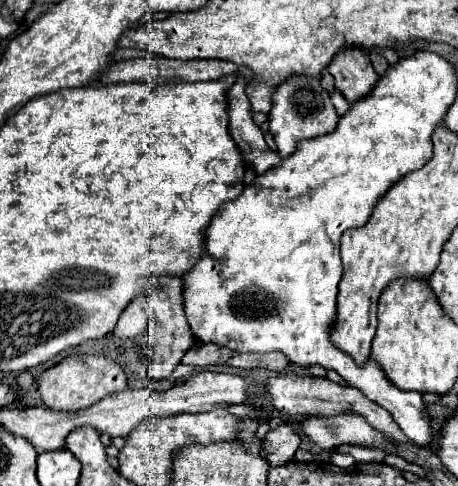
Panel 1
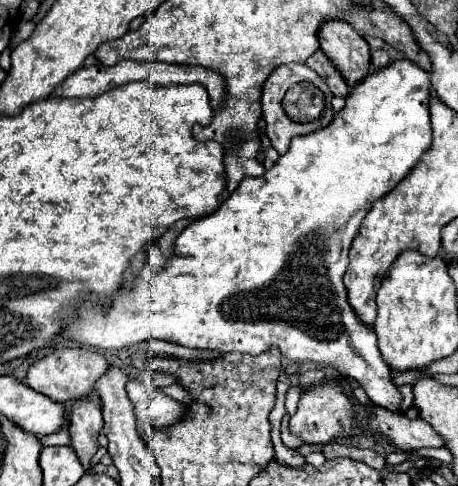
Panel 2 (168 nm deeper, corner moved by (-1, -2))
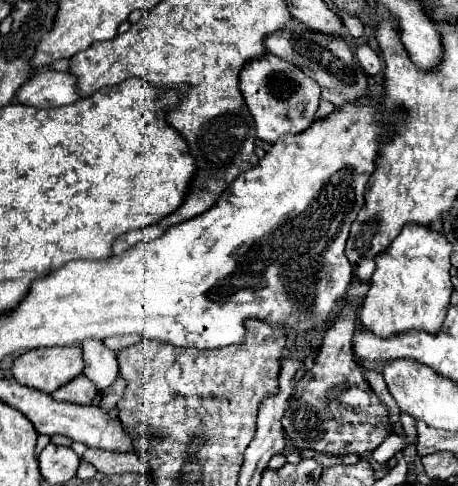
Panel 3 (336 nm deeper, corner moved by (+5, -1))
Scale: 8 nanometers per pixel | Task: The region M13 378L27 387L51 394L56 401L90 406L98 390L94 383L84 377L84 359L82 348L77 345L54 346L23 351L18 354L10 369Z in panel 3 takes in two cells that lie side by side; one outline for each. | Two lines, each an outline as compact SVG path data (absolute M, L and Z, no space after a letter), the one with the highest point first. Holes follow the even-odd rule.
M77 345L54 346L23 351L18 354L10 369L13 378L27 387L38 389L42 393L53 394L60 387L76 380L84 370L82 348Z
M81 374L76 380L57 389L56 392L51 394L51 397L59 402L90 406L93 405L93 398L97 393L98 390L95 388L94 383L89 381L88 377L84 377L84 374Z

